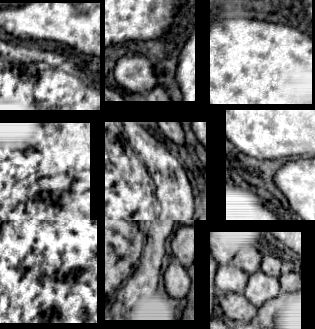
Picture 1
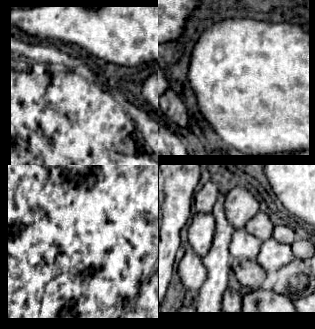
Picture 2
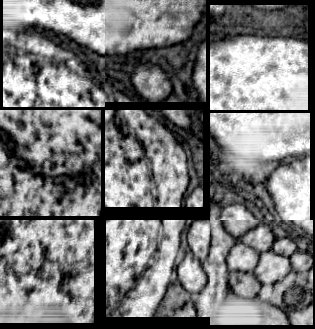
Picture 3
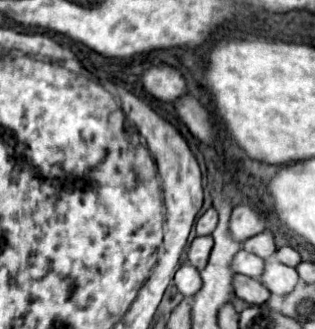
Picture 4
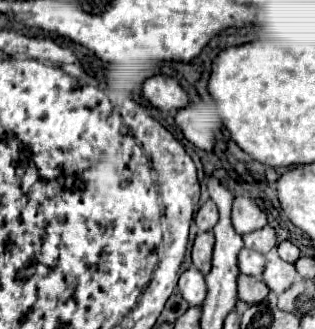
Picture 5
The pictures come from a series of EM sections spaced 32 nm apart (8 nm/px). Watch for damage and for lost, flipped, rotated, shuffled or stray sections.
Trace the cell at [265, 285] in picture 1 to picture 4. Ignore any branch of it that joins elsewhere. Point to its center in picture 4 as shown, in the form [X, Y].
[280, 279]

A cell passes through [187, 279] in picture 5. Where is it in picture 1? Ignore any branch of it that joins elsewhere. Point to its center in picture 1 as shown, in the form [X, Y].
[177, 279]

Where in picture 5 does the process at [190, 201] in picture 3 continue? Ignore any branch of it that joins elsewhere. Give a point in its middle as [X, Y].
[208, 217]

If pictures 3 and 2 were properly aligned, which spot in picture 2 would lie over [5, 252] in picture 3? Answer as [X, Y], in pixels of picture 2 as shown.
[20, 248]

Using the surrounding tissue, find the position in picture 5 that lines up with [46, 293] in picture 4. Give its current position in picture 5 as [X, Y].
[51, 289]

